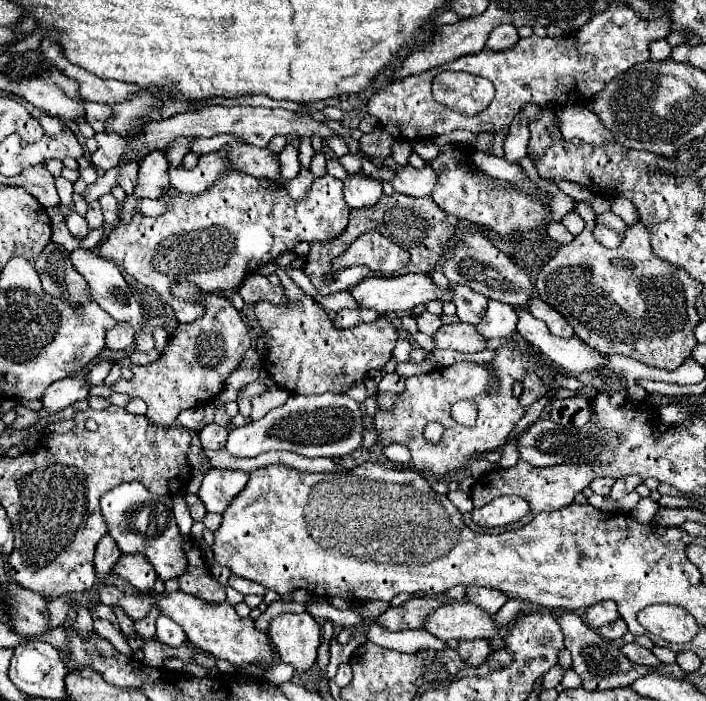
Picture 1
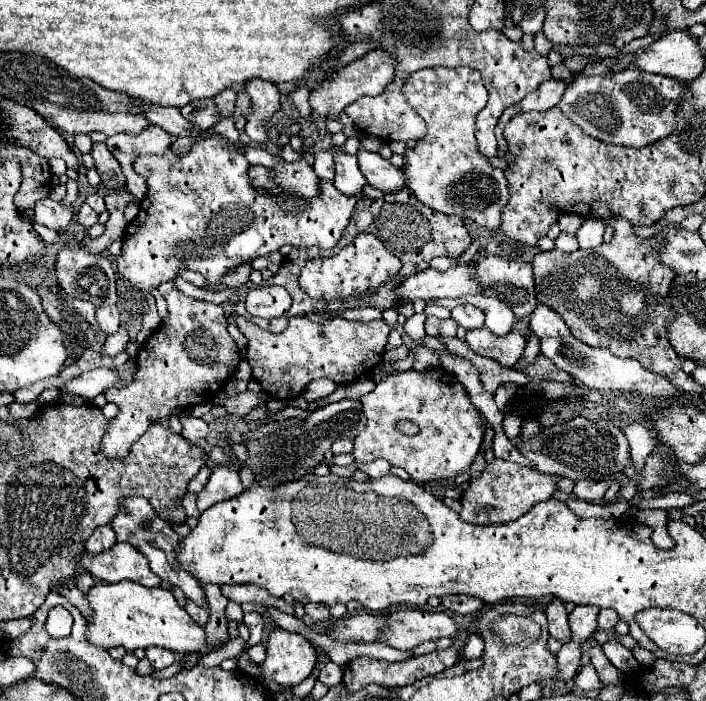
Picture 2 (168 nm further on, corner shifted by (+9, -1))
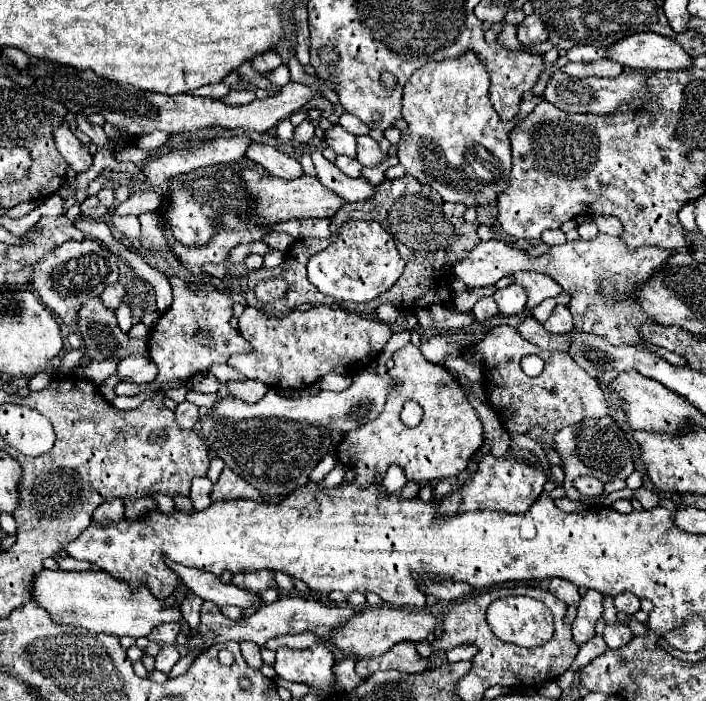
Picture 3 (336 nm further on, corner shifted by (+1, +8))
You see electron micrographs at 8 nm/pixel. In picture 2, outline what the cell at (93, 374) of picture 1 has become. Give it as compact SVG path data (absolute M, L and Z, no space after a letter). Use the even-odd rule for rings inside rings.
M119 329L115 335L109 335L107 341L105 341L105 347L103 347L103 353L109 355L109 357L115 357L119 355L125 345L129 343L129 337L127 337L127 331L125 329Z

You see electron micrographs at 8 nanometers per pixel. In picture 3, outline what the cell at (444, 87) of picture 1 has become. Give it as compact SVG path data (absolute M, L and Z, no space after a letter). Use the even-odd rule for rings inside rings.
M467 52L457 60L429 62L407 80L403 90L401 104L407 130L403 130L397 144L399 162L407 174L437 190L445 202L495 204L499 190L509 184L509 132L543 99L542 94L534 100L523 100L519 114L509 122L501 122L491 108L489 74L475 54Z

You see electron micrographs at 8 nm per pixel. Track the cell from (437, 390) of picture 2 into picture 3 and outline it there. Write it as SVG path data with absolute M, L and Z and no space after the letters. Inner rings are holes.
M407 344L397 350L393 360L395 366L389 370L389 374L401 376L401 386L387 396L385 408L375 420L359 426L359 430L343 434L343 440L335 450L337 460L355 470L357 486L375 484L375 476L385 474L393 464L401 466L407 480L417 484L457 476L467 468L469 458L483 444L483 426L477 412L467 402L463 390L449 370L445 366L427 362L415 344ZM407 398L419 402L423 408L423 420L417 428L407 428L399 418Z

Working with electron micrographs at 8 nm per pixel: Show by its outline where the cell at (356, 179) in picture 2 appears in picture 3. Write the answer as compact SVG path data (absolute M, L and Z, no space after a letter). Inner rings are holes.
M339 124L331 126L325 132L325 142L331 150L335 150L335 154L345 154L349 158L355 158L355 148L357 148L357 140L353 134L345 132Z

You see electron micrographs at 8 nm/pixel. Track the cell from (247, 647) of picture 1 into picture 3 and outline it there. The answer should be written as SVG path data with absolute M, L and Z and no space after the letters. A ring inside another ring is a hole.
M41 570L33 582L33 600L43 606L55 624L73 624L87 628L91 632L105 632L113 636L131 636L141 638L163 622L179 622L181 610L165 606L163 600L157 600L145 586L137 592L105 574L103 570L89 572L65 572L65 570Z

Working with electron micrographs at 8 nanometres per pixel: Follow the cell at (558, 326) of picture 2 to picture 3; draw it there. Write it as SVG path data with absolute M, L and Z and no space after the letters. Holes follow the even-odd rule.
M555 306L551 316L543 322L543 326L553 334L565 334L573 330L573 318L567 306Z

